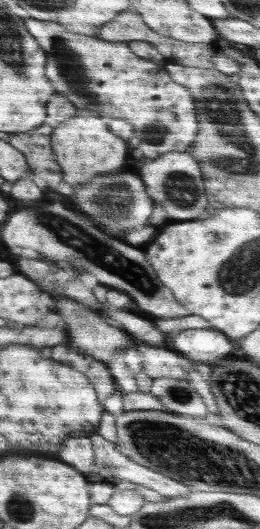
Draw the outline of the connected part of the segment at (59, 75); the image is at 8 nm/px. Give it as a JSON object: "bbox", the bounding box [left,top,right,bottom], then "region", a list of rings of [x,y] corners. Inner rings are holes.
{"bbox":[24,19,196,160],"region":[[[24,19],[28,33],[42,43],[42,49],[46,51],[46,75],[52,81],[52,87],[62,93],[72,105],[86,111],[98,111],[104,117],[114,119],[126,119],[134,125],[136,139],[140,139],[138,149],[144,157],[155,160],[168,152],[181,152],[194,141],[196,137],[196,107],[192,101],[192,95],[188,95],[188,89],[182,85],[176,85],[162,63],[152,63],[142,57],[136,57],[126,43],[110,43],[94,37],[76,35],[62,25],[50,23],[50,21],[36,21],[36,19]]]}

